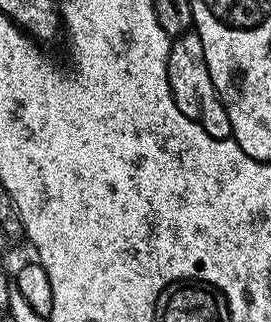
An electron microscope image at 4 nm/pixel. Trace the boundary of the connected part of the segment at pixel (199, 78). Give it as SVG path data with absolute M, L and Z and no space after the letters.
M191 30L171 43L168 78L172 94L176 98L176 106L180 106L180 110L189 120L199 124L204 134L217 140L229 140L233 137L232 118L228 118L228 110L224 110L224 102L216 86L212 86L212 74L208 70L208 58L204 54L204 42L198 37L197 31Z

